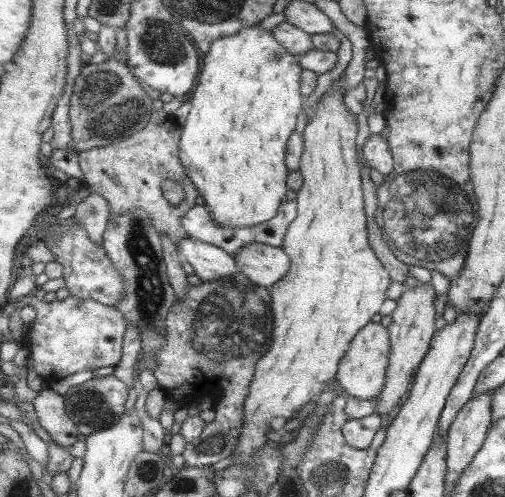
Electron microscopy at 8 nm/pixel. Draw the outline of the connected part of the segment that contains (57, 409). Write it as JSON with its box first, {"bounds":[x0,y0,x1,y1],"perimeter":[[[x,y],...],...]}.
{"bounds":[32,387,80,446],"perimeter":[[[49,387],[37,392],[32,399],[39,425],[58,446],[73,445],[80,438],[75,424],[67,417],[63,398]]]}

